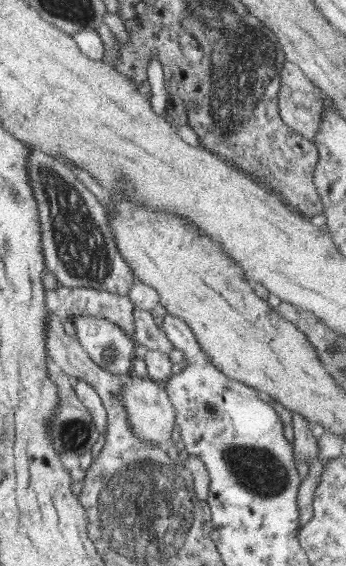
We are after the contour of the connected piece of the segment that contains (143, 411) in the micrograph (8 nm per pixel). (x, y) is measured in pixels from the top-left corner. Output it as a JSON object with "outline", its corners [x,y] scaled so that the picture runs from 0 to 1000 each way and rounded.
{"outline":[[[382,661],[361,668],[350,684],[350,710],[367,731],[376,760],[402,779],[431,790],[460,790],[477,788],[497,774],[509,733],[471,677]]]}

